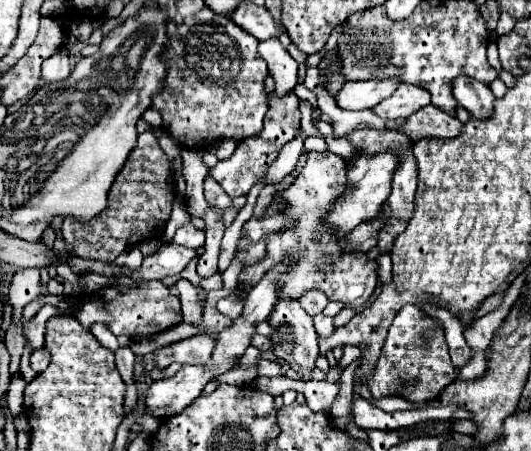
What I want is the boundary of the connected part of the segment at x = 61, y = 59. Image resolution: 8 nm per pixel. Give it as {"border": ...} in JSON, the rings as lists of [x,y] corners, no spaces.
{"border":[[[63,49],[61,53],[55,53],[53,57],[43,61],[41,67],[41,79],[45,83],[59,83],[65,81],[71,75],[71,61],[69,61],[69,53],[67,49]]]}

